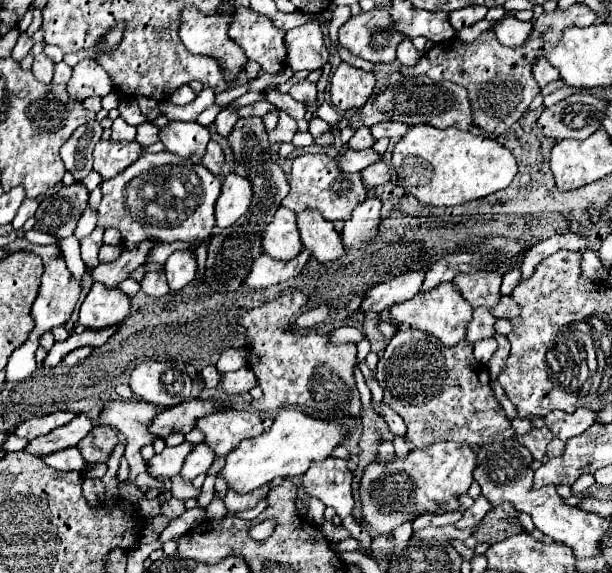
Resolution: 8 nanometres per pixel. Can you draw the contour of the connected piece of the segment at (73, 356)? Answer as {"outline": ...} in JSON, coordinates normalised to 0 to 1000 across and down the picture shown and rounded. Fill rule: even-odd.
{"outline":[[[131,606],[131,609],[118,613],[118,616],[111,616],[101,634],[105,634],[105,637],[124,637],[124,634],[137,630],[137,627],[147,620],[147,613],[150,613],[150,606]]]}

